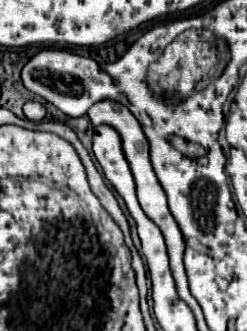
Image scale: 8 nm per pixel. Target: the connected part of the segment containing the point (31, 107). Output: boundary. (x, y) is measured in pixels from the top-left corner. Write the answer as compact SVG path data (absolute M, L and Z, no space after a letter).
M29 101L29 103L25 103L23 111L25 111L25 117L31 119L31 121L43 121L43 117L45 117L45 113L47 113L45 107L43 107L41 103L37 103L37 101Z

